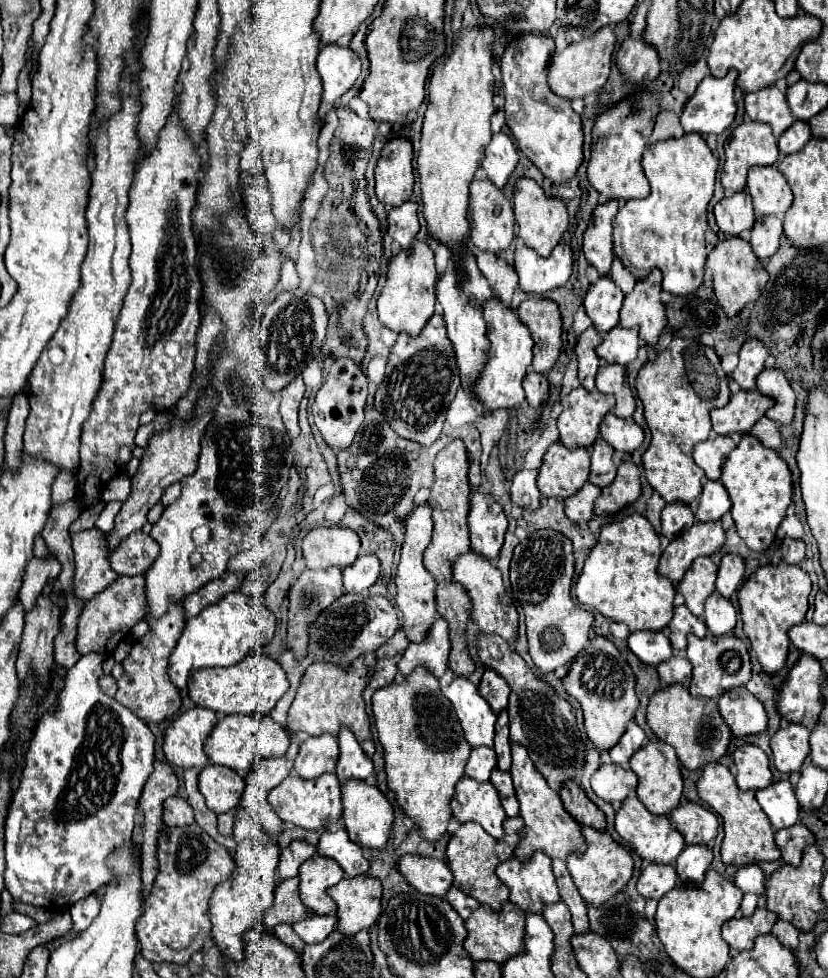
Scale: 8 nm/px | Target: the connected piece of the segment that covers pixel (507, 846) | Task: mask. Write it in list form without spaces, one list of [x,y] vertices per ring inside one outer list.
[[[513,817],[513,819],[505,819],[505,837],[503,839],[493,839],[491,835],[487,835],[477,823],[463,823],[449,839],[447,845],[447,859],[449,859],[449,869],[453,871],[453,887],[457,887],[459,891],[471,895],[473,899],[477,899],[479,903],[485,903],[489,907],[493,907],[495,911],[503,907],[503,901],[499,897],[499,887],[501,881],[495,873],[497,865],[503,861],[509,861],[515,857],[515,849],[519,845],[521,839],[521,831],[523,831],[525,823],[521,817]]]

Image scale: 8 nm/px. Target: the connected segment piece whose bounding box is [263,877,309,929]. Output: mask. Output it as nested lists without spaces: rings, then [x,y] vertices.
[[[297,877],[287,879],[285,883],[279,883],[275,889],[275,903],[273,907],[267,911],[263,923],[267,929],[275,929],[281,923],[293,925],[297,921],[303,921],[309,911],[307,907],[301,903],[299,899],[299,891],[297,891]]]

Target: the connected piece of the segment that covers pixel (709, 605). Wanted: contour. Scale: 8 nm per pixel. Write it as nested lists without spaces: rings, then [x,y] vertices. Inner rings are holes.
[[[713,591],[705,603],[705,623],[713,635],[725,635],[733,631],[737,623],[737,611],[733,603]]]

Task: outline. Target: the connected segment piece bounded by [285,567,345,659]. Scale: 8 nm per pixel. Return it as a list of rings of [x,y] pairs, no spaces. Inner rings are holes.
[[[331,567],[325,571],[313,571],[313,569],[305,569],[299,579],[295,579],[295,583],[291,585],[289,591],[289,615],[287,615],[287,639],[285,639],[285,647],[291,649],[295,653],[297,659],[305,657],[305,639],[307,637],[307,627],[309,623],[313,623],[313,619],[317,619],[317,615],[329,607],[329,603],[333,603],[337,597],[341,597],[343,591],[343,583],[341,583],[341,569],[339,567]]]

